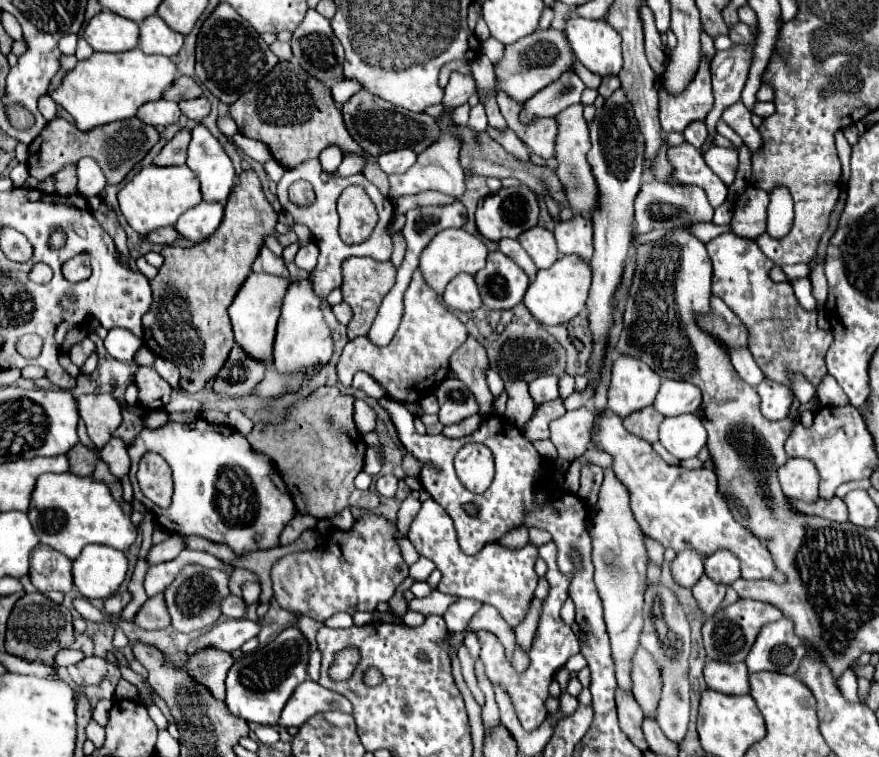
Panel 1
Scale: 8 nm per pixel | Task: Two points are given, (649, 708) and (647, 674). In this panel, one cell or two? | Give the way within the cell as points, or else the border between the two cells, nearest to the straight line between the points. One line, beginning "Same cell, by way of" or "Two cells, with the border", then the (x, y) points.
Same cell, by way of (644, 691)

